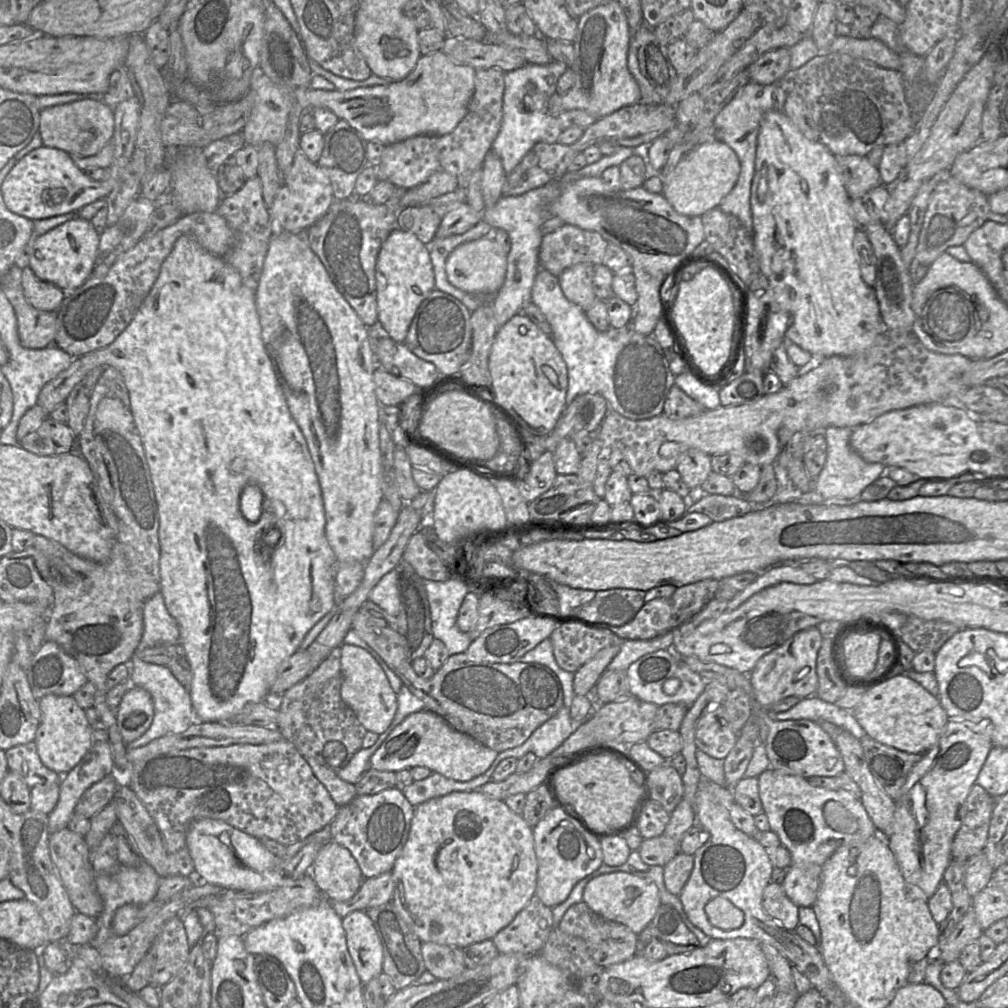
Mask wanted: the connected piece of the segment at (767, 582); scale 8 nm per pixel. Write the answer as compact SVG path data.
M782 566L771 568L758 574L757 578L752 583L750 583L744 590L737 593L736 597L728 602L726 612L734 611L754 594L767 587L782 582L810 585L816 581L817 579L808 574L802 567Z

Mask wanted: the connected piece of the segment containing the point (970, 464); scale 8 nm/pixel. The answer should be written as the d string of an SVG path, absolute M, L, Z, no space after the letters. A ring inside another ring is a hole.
M943 402L918 405L886 412L857 426L850 445L866 462L905 468L922 479L957 479L966 473L1006 476L1005 455L982 439L977 423L978 419L962 407Z

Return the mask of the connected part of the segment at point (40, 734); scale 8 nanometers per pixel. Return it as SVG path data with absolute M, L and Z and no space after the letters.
M48 694L38 702L41 709L41 722L34 739L37 751L47 768L64 776L83 759L94 745L92 726L85 710L77 704L73 696Z

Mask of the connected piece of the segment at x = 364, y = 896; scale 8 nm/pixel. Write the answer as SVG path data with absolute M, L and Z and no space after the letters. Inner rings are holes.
M391 871L364 879L357 893L348 901L330 901L337 914L344 918L353 911L366 911L392 899L394 880Z

